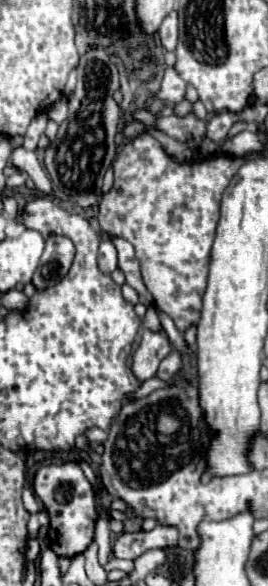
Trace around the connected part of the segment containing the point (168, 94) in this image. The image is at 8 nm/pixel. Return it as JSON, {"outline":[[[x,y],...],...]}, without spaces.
{"outline":[[[169,66],[169,68],[165,70],[165,76],[163,76],[161,90],[159,90],[157,98],[165,100],[165,102],[177,104],[177,102],[181,102],[181,100],[185,98],[185,88],[187,88],[185,80],[181,80],[181,76],[177,76],[177,72]]]}

